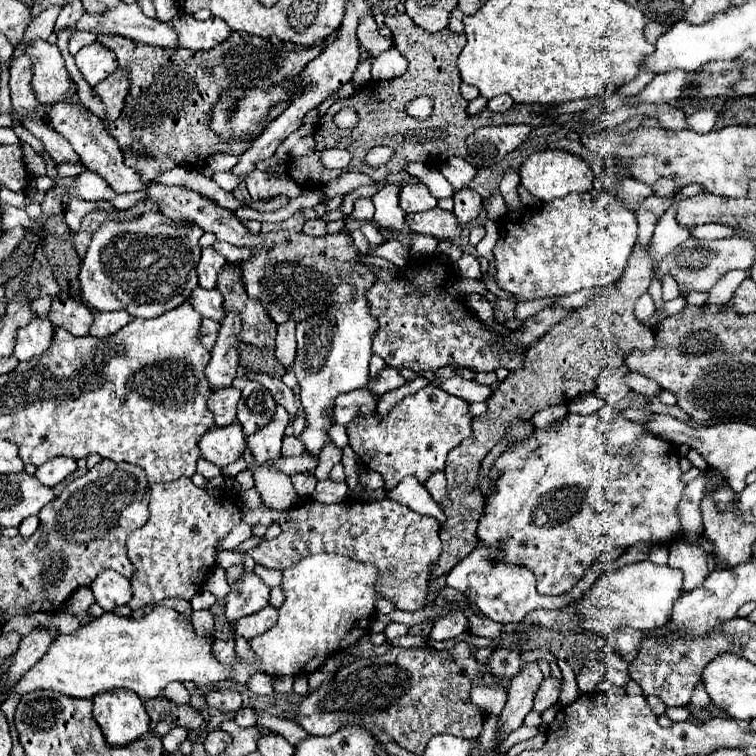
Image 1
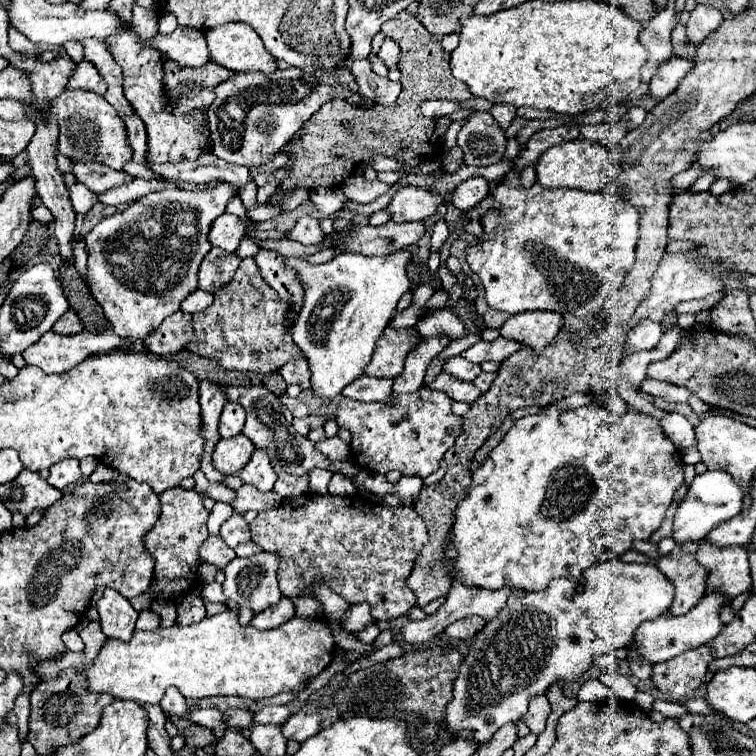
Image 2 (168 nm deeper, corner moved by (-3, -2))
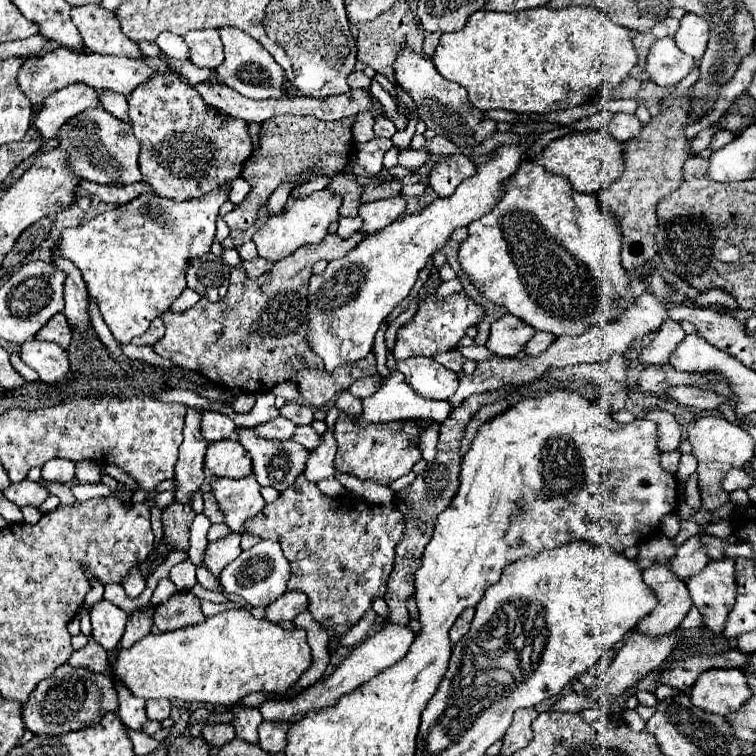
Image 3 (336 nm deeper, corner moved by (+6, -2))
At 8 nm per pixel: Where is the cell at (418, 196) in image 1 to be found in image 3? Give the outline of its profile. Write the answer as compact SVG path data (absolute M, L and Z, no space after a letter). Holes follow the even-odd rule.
M391 197L391 199L373 201L373 203L363 203L363 205L359 205L359 217L363 219L363 225L359 227L359 231L373 233L377 229L387 227L391 221L397 221L403 215L405 215L403 197Z

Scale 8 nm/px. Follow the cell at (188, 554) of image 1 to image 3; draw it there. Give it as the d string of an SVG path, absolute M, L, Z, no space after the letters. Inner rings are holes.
M169 505L163 511L161 523L163 523L163 531L167 533L167 537L171 537L171 541L175 541L179 551L187 551L189 547L189 525L195 519L195 513L189 505Z

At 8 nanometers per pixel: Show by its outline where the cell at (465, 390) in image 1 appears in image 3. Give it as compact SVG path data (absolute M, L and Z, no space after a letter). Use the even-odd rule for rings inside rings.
M409 357L407 361L397 361L397 369L405 375L405 381L409 387L413 387L415 393L419 393L425 399L447 399L457 389L457 373L431 361L429 357Z

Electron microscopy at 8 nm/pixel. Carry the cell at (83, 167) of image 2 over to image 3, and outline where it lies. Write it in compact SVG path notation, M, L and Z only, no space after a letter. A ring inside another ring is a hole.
M81 181L79 185L83 191L87 191L89 195L97 195L101 201L111 203L111 205L127 205L131 201L135 201L137 197L141 197L143 193L153 193L151 185L141 183L141 185L123 185L123 187L103 187L103 185L95 185L93 181Z

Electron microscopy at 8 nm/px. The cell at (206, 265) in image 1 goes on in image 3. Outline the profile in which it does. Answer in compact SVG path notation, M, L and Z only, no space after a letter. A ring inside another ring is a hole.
M207 253L205 257L191 261L187 269L187 287L209 301L219 301L227 293L229 271L231 267L225 265L221 257Z

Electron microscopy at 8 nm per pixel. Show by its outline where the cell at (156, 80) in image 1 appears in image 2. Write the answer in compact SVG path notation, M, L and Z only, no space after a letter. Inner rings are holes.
M164 59L164 93L170 99L172 111L176 115L190 115L196 109L208 109L210 103L214 101L214 87L218 87L222 81L226 81L228 77L234 75L234 71L224 69L222 65L216 65L214 61L208 61L202 67L182 67L176 65L174 61Z

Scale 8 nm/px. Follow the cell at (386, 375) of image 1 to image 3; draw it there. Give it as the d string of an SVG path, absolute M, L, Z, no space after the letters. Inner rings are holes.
M435 287L433 293L427 295L419 303L415 317L397 331L393 357L399 361L399 359L413 357L413 355L433 357L435 353L449 351L449 349L453 349L457 345L457 341L461 337L465 337L465 331L469 327L479 325L483 321L483 317L485 317L485 309L479 303L475 303L471 297L467 297L465 291L449 295L447 299L439 299L437 297L437 287Z

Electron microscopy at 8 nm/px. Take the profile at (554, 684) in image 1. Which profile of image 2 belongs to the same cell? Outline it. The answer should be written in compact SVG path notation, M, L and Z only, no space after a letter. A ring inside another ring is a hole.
M536 695L536 697L532 697L528 713L522 717L522 721L530 727L532 733L542 733L548 715L550 715L550 701L548 701L548 697L546 695Z

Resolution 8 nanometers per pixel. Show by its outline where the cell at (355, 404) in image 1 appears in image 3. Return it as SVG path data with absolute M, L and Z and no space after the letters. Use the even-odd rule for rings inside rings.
M275 417L267 423L261 423L257 427L253 427L253 433L261 439L279 439L279 441L285 441L293 435L295 431L295 425L291 425L291 421L287 421L285 417Z

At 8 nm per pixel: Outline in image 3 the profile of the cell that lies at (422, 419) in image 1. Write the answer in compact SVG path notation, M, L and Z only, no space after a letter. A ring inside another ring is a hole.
M339 417L335 439L339 445L335 457L335 469L339 473L355 475L363 481L375 481L381 485L391 485L395 479L407 475L413 465L421 459L419 449L419 425L413 421L391 421L387 425L371 425L367 429L359 429L353 417Z

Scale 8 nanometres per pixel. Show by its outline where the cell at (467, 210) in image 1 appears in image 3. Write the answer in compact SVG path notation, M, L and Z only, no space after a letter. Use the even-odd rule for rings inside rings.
M457 153L443 157L433 165L429 173L429 185L439 197L449 197L463 179L475 175L475 169L477 165L467 155Z

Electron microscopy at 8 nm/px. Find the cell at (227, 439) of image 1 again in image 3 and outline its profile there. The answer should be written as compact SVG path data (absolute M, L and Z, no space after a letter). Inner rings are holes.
M217 441L207 447L205 467L215 477L247 477L251 475L251 457L239 441Z

